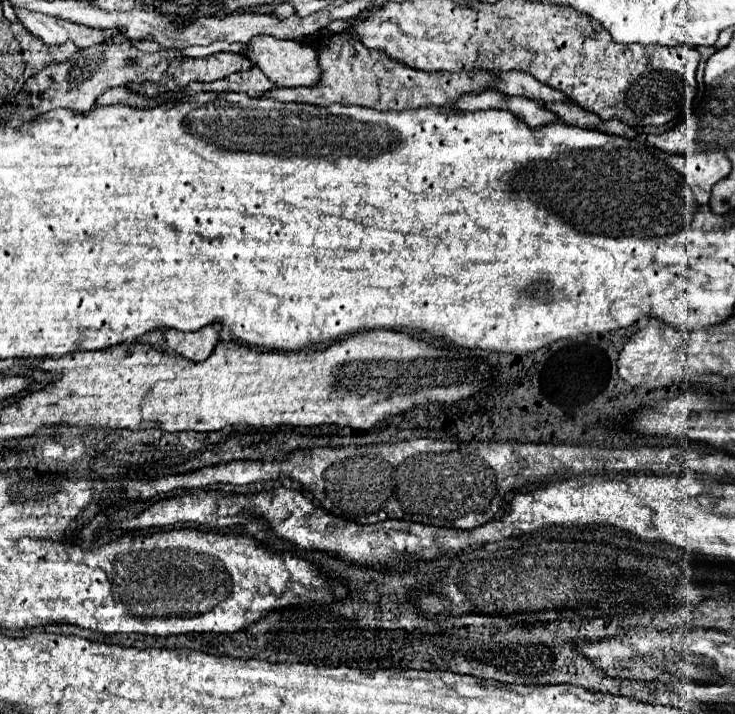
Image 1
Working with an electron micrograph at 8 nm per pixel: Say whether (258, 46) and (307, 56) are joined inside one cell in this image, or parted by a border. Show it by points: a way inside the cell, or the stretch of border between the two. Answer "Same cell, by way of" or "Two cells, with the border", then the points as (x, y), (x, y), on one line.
Same cell, by way of (286, 46)

